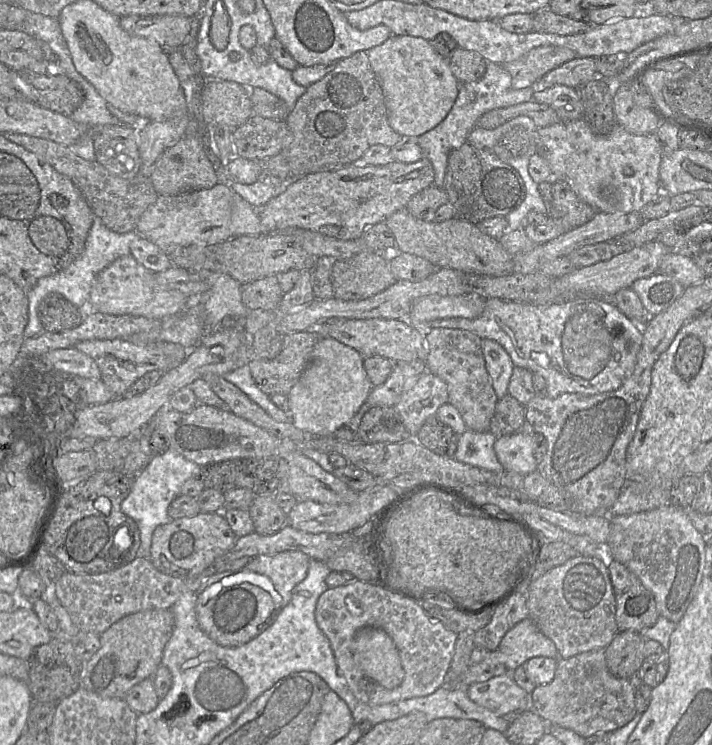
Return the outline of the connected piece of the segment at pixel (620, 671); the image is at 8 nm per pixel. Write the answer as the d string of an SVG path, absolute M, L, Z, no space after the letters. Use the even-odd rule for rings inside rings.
M618 632L605 649L605 657L610 672L622 679L629 679L644 663L646 639L641 632Z

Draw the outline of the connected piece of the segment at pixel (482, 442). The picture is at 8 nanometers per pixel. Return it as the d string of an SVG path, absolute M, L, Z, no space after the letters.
M467 429L459 436L454 458L461 463L502 474L506 470L500 464L494 451L494 443L497 439L490 430L475 432Z

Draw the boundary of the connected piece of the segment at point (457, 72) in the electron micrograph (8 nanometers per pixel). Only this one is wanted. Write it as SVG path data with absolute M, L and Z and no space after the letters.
M457 47L448 57L454 76L459 82L480 80L486 71L487 61L474 51Z

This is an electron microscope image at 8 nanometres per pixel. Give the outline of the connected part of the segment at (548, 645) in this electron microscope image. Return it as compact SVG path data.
M529 617L510 628L497 651L505 655L508 671L514 671L534 657L559 658L557 648Z

